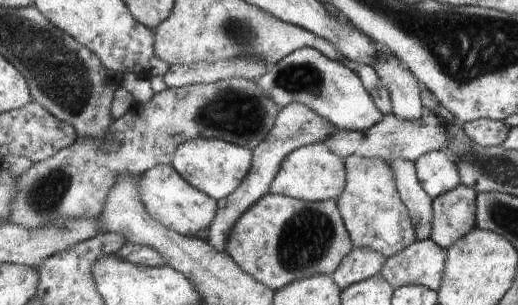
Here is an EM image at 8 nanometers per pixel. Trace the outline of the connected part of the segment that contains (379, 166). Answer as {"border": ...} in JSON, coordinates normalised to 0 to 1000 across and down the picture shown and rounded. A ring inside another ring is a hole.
{"border":[[[676,508],[664,521],[670,564],[666,626],[649,656],[674,770],[689,810],[716,810],[747,849],[784,820],[803,780],[797,728],[764,603],[764,567],[739,518]]]}

